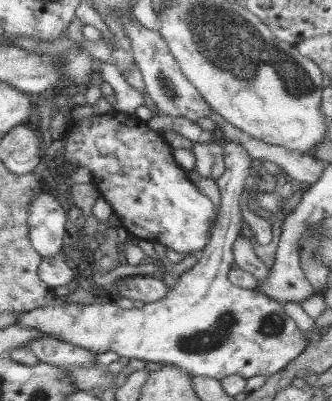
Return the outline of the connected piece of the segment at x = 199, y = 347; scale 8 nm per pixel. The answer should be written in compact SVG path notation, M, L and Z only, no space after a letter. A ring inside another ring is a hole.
M228 141L225 146L222 148L223 160L224 160L224 169L219 178L214 180L215 186L219 189L219 197L221 197L221 204L218 205L217 213L216 213L216 221L212 224L212 228L210 229L210 233L208 234L208 241L205 243L205 246L198 252L197 262L191 266L187 271L181 273L178 279L175 280L175 283L172 288L170 288L163 298L157 299L153 302L144 303L141 308L131 308L131 309L121 309L115 303L110 302L107 298L102 300L97 300L89 305L81 305L79 303L65 303L65 305L55 305L45 306L41 308L37 308L35 310L31 310L25 313L19 313L19 318L17 323L26 327L33 327L34 329L39 329L44 336L55 337L65 342L71 342L71 344L80 346L88 350L89 352L94 353L115 353L117 356L126 356L127 358L138 358L139 360L143 360L149 365L158 364L158 363L166 363L177 366L179 369L199 376L206 376L209 378L213 378L215 380L219 380L224 376L230 374L236 374L241 376L241 378L251 378L251 376L257 376L261 374L261 376L271 376L276 372L283 370L289 362L291 362L296 356L302 353L302 350L306 348L309 341L306 340L306 336L302 331L300 331L294 320L289 318L289 315L284 313L282 309L282 305L278 302L275 302L272 298L267 298L260 290L257 289L256 292L252 290L239 288L234 284L229 282L227 278L228 270L230 269L230 264L233 262L232 255L232 246L233 241L238 237L239 230L242 224L242 218L240 215L240 208L238 202L240 201L241 191L243 190L243 184L245 182L245 177L248 176L248 168L250 167L250 162L252 161L249 158L249 155L246 153L246 150L237 143L233 141Z

